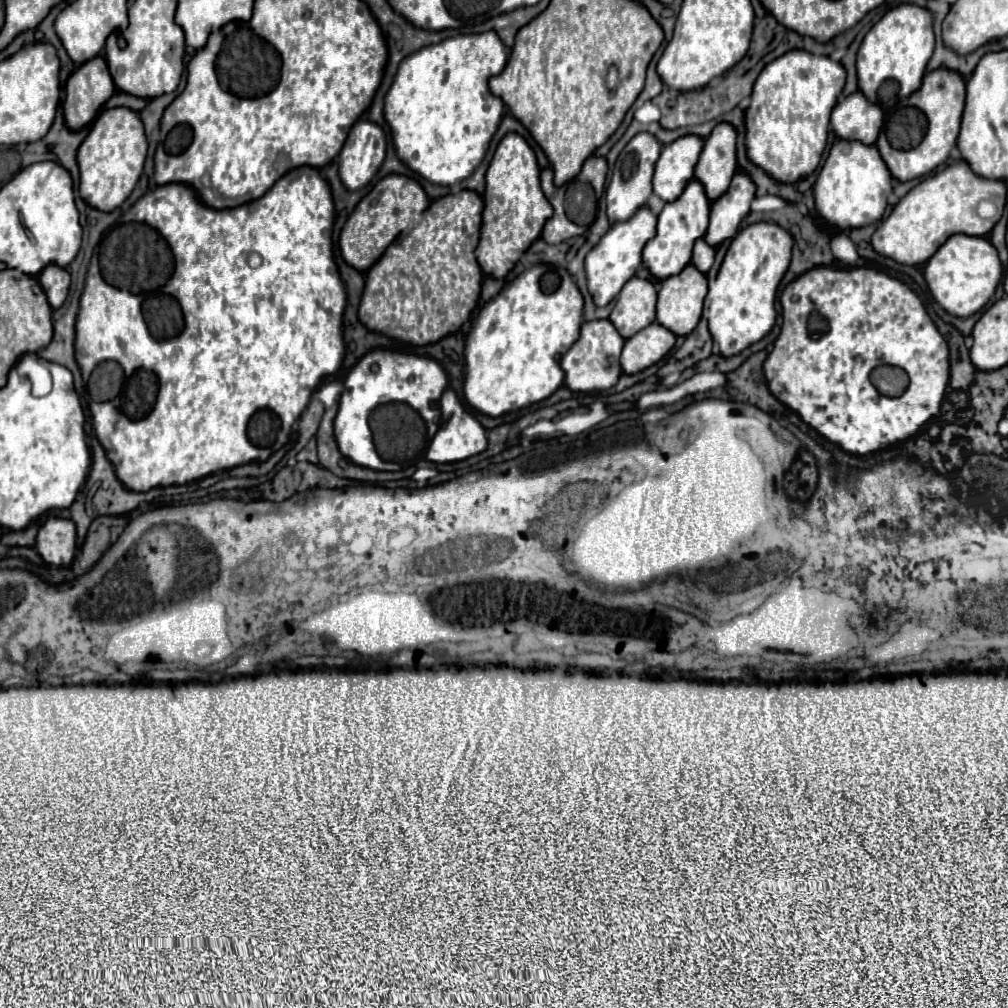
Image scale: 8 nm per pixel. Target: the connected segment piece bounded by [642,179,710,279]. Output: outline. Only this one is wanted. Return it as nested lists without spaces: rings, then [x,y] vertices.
[[[696,179],[690,181],[690,185],[686,185],[684,193],[676,201],[664,205],[662,213],[658,215],[656,235],[644,245],[642,251],[642,261],[646,263],[646,267],[656,279],[672,277],[674,273],[680,273],[690,263],[694,241],[704,237],[708,229],[708,213],[710,213],[710,201],[704,193],[702,183],[698,183]]]

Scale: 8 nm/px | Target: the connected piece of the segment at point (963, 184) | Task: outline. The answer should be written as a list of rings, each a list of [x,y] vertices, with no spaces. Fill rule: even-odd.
[[[956,161],[946,169],[926,177],[912,191],[908,191],[892,209],[888,219],[880,223],[880,227],[872,235],[872,249],[884,257],[894,259],[902,265],[924,265],[940,245],[946,243],[948,237],[962,233],[974,237],[986,237],[992,227],[1002,217],[1006,205],[1006,185],[1004,181],[992,181],[978,177],[966,165],[966,161]],[[992,201],[996,205],[996,215],[992,219],[984,219],[978,215],[978,203]]]

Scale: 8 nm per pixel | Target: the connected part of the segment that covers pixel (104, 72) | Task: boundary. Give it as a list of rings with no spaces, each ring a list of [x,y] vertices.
[[[102,57],[84,63],[66,81],[66,99],[62,105],[66,127],[70,131],[80,131],[90,125],[114,91],[108,65]]]

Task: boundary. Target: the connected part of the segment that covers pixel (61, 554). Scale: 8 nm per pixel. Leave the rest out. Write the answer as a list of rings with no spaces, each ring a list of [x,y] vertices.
[[[48,519],[36,539],[36,549],[48,565],[70,567],[76,551],[76,527],[70,519]]]

